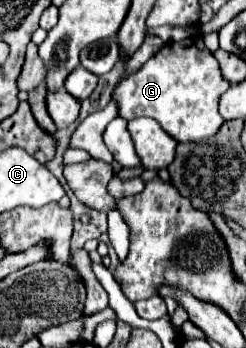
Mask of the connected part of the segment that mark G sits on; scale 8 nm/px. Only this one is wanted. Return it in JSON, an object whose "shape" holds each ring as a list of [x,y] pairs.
{"shape":[[[196,35],[164,45],[138,73],[116,87],[114,97],[120,105],[120,117],[128,121],[136,117],[152,117],[170,137],[188,143],[204,141],[220,129],[224,119],[218,113],[218,99],[228,87],[230,83],[222,77],[218,61],[208,51],[202,37]]]}

